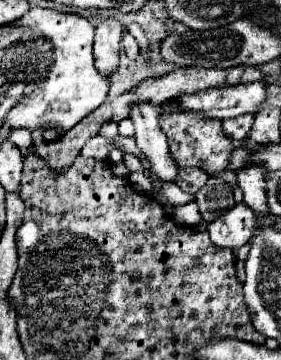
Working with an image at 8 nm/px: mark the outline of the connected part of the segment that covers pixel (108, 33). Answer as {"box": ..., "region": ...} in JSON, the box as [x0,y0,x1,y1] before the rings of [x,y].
{"box":[93,17,123,75],"region":[[[107,17],[97,23],[93,55],[95,55],[95,65],[101,73],[107,75],[115,73],[119,65],[121,35],[123,35],[123,25],[115,17]]]}

